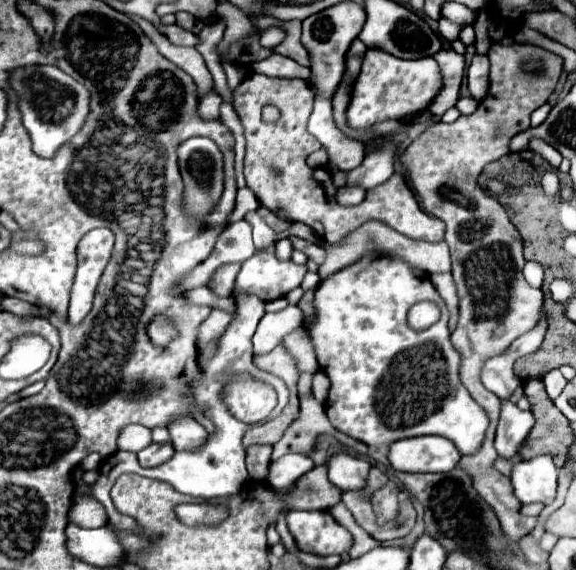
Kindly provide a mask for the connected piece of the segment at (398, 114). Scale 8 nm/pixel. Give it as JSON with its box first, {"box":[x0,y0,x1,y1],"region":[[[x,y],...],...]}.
{"box":[347,50,443,128],"region":[[[367,50],[361,66],[361,74],[357,76],[355,88],[351,92],[351,102],[347,106],[347,126],[349,128],[367,128],[383,120],[405,120],[411,118],[431,104],[431,100],[437,96],[437,92],[443,86],[443,78],[439,72],[439,64],[433,58],[421,58],[421,60],[399,60],[383,50]]]}

